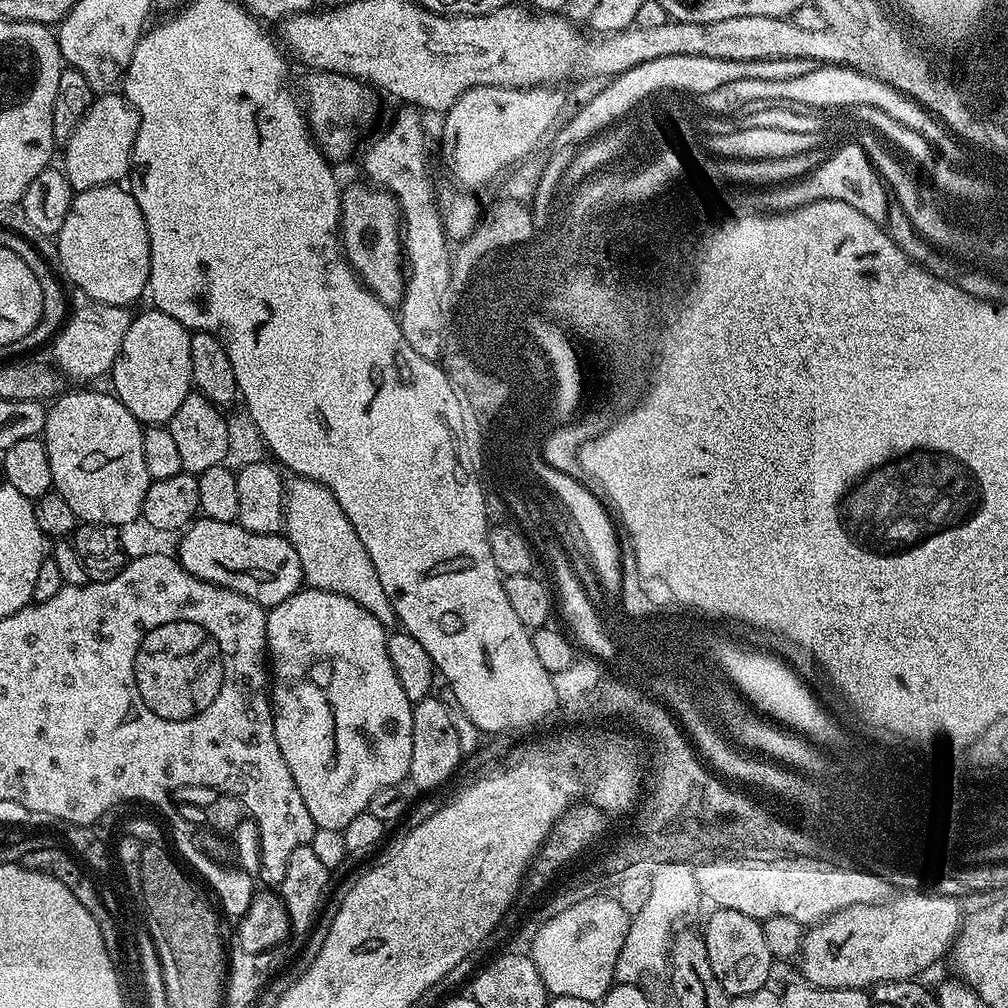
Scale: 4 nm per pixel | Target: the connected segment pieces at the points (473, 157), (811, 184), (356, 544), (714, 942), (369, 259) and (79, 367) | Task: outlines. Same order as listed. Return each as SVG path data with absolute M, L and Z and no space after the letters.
M476 86L466 90L454 106L443 113L440 148L448 172L464 188L480 188L496 175L507 173L535 144L552 116L561 119L564 96L551 87L503 88Z
M844 142L837 152L829 151L825 160L816 166L808 175L772 186L772 196L768 196L768 204L791 204L793 208L801 208L815 200L833 200L846 202L846 206L854 206L866 218L884 222L888 216L890 193L881 174L876 171L872 160L864 152L862 146L855 142Z
M293 475L287 481L284 490L284 527L283 535L298 550L298 559L302 561L304 584L318 590L330 590L342 594L358 606L370 610L378 622L386 626L397 623L396 611L392 608L382 582L378 582L378 573L374 571L374 562L362 546L362 538L350 526L350 518L338 506L338 498L324 484L308 480L304 476Z
M716 908L702 927L702 935L706 942L706 954L710 954L710 966L729 997L754 994L754 990L769 983L768 975L772 972L774 961L770 946L766 946L766 938L762 935L761 921L738 914L738 910Z
M367 183L345 187L340 198L340 230L345 257L366 287L383 304L399 305L404 298L406 257L402 251L400 205L391 192Z
M85 299L83 303L78 305L73 312L71 309L66 323L51 341L50 349L52 348L53 354L56 355L56 360L54 359L55 367L65 377L73 376L76 380L96 380L99 376L107 377L111 373L112 363L116 361L120 353L122 338L126 334L126 330L130 330L134 316L133 313L128 313L131 311L125 306L99 304L97 300L90 299Z

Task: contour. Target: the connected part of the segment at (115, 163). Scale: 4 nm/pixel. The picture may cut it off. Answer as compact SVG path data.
M97 95L82 122L78 122L78 130L74 130L62 148L62 167L73 193L123 181L123 176L125 179L129 175L132 166L132 147L139 129L140 116L123 95Z

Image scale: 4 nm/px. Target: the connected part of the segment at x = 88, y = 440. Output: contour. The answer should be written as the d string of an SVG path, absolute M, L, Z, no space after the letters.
M107 391L105 392L106 393L72 392L69 396L64 396L65 394L57 395L55 399L51 401L50 407L47 409L48 417L44 423L42 439L46 446L46 454L50 458L52 487L59 496L66 498L66 502L70 505L70 510L74 510L77 521L90 524L123 526L122 524L128 524L131 520L139 521L141 519L140 511L142 510L142 502L146 498L146 490L150 483L148 471L146 470L146 458L142 458L142 438L144 437L144 428L140 421L134 418L134 414L130 414L130 410L126 410L126 406L121 400L116 399L115 395L109 394Z

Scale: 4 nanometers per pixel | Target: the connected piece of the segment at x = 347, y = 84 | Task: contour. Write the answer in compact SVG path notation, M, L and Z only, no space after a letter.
M312 70L307 75L302 107L308 118L308 130L329 162L344 160L355 150L356 143L360 140L360 128L370 127L376 116L377 93L363 80L355 80L342 74Z

